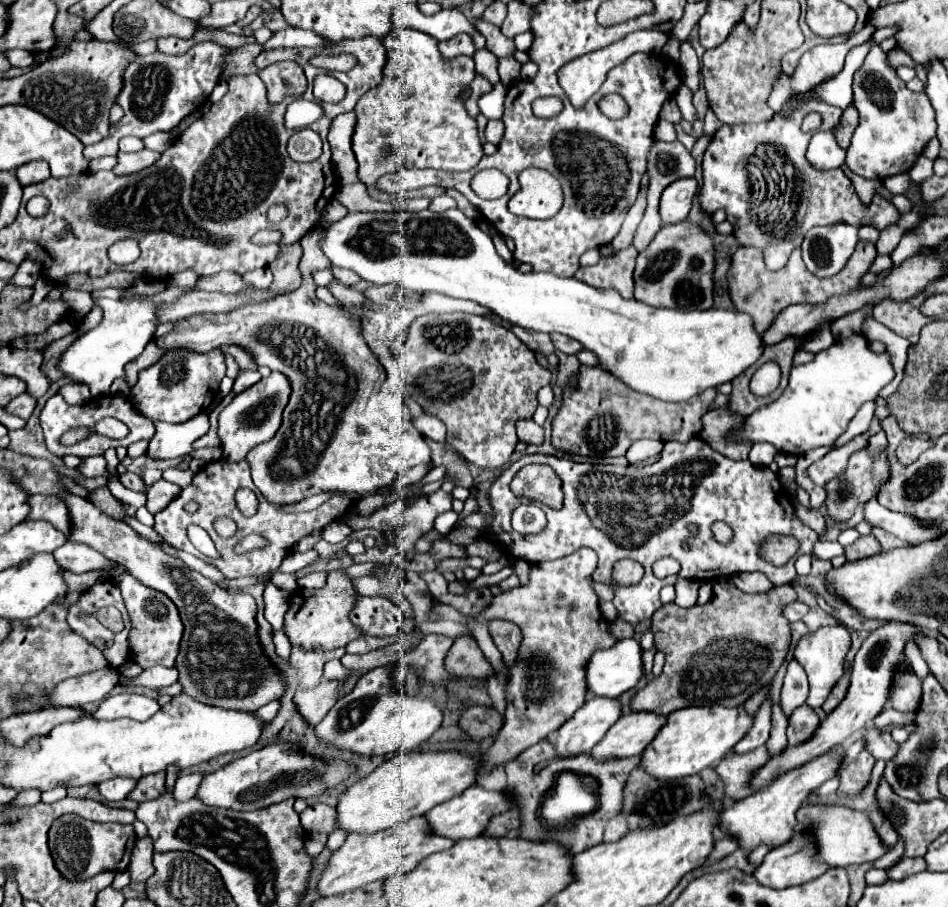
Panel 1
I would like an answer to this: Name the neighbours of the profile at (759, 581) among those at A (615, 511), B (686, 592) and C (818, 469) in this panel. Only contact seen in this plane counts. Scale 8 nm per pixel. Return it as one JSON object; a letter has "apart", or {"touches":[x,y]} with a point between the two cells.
{"A":{"touches":[756,571]},"B":"apart","C":"apart"}

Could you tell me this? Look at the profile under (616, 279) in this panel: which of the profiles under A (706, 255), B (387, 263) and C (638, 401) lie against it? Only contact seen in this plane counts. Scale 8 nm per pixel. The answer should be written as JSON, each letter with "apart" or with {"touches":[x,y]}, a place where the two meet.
{"A":{"touches":[632,275]},"B":{"touches":[604,287]},"C":"apart"}

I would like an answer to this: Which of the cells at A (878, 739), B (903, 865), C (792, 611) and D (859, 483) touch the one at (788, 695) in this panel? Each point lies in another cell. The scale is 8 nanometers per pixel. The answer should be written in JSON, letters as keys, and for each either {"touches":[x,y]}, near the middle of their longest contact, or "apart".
{"A":"apart","B":"apart","C":"apart","D":"apart"}

